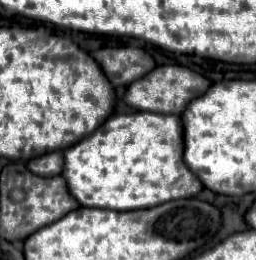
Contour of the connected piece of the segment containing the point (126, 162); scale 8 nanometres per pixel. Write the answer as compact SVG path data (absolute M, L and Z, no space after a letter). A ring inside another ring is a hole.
M147 111L111 115L93 135L85 137L77 145L65 149L63 177L71 195L83 207L101 207L115 211L149 209L167 201L195 197L203 191L199 177L183 163L183 119L181 115L155 115Z

